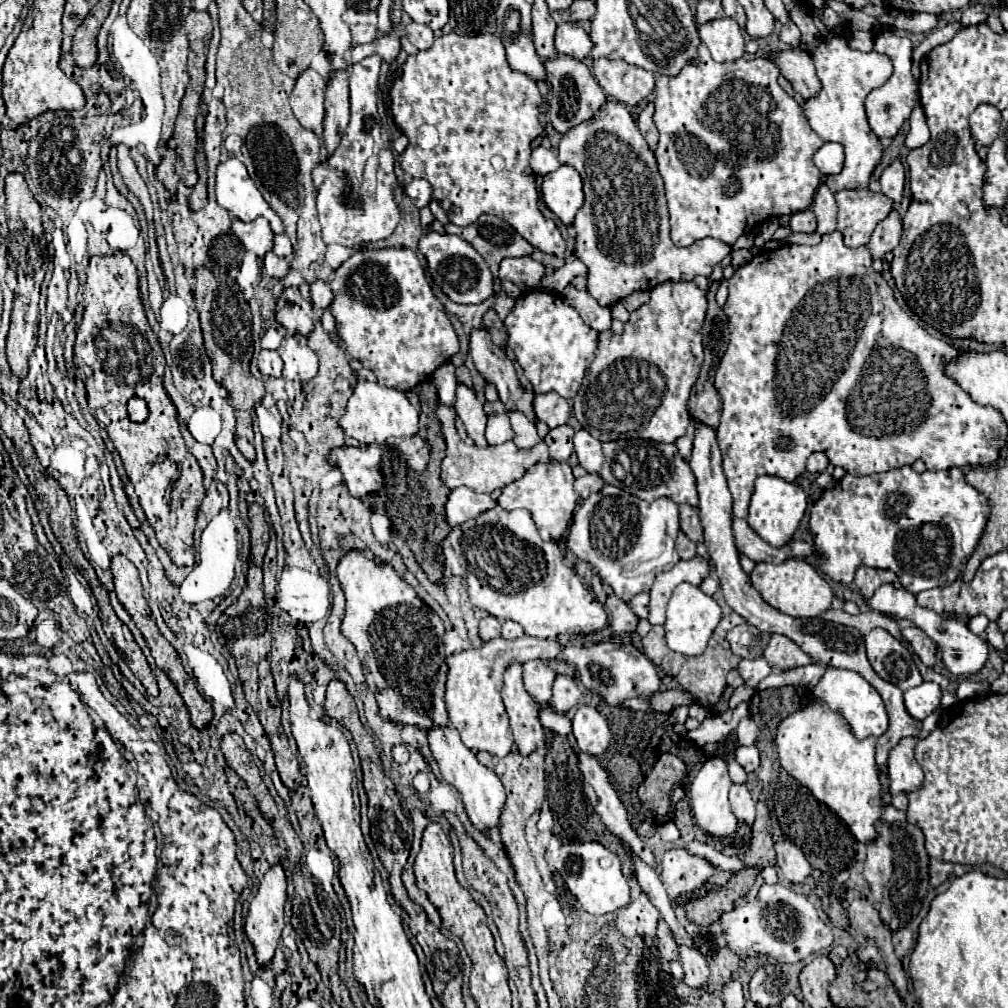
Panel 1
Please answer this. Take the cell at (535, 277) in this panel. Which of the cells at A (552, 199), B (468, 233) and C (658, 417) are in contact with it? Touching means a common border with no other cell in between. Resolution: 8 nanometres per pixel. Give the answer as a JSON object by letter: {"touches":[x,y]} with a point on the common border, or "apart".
{"A":"apart","B":{"touches":[505,258]},"C":"apart"}

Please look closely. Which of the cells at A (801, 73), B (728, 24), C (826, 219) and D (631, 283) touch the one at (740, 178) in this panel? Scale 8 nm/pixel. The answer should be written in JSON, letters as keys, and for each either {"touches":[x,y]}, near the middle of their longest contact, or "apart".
{"A":{"touches":[776,65]},"B":{"touches":[716,60]},"C":{"touches":[814,195]},"D":{"touches":[668,214]}}

